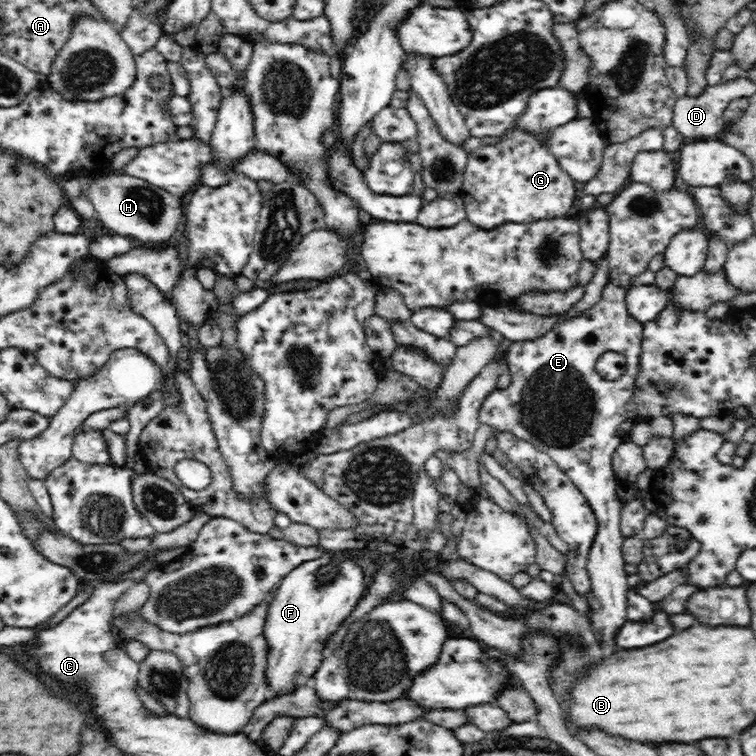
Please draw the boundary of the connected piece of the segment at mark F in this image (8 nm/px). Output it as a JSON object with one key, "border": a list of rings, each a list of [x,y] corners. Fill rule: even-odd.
{"border":[[[344,549],[339,551],[328,550],[318,557],[303,561],[302,564],[291,569],[281,580],[269,602],[269,614],[266,616],[265,637],[269,641],[269,661],[266,673],[268,685],[278,692],[274,698],[280,698],[300,686],[311,685],[313,676],[325,659],[323,648],[331,634],[350,616],[352,609],[361,599],[366,588],[362,568],[346,556]]]}

